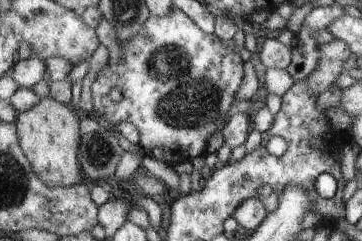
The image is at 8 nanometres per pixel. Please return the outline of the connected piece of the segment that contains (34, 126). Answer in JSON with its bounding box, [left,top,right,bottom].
[17,97,83,187]

